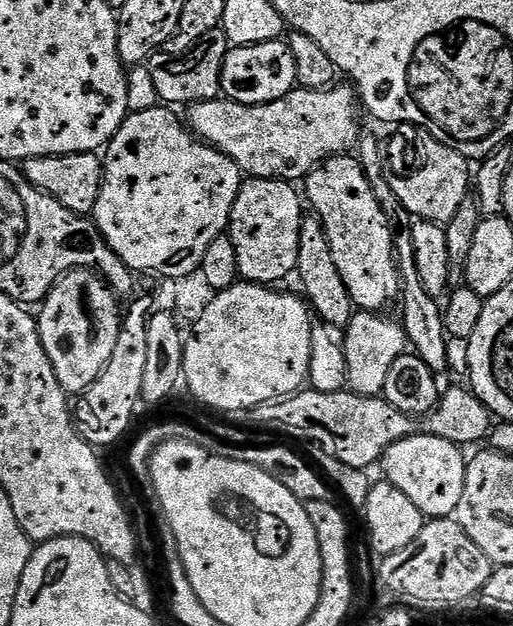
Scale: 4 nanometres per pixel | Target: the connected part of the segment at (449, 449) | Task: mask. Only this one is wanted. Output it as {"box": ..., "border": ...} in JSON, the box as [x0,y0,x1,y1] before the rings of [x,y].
{"box":[383,432,467,519],"border":[[[414,432],[387,448],[383,459],[384,477],[399,488],[426,519],[448,518],[456,515],[459,499],[463,497],[467,458],[461,454],[464,454],[462,447],[456,442],[448,442],[434,434]]]}

